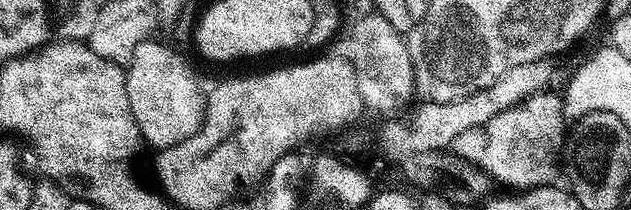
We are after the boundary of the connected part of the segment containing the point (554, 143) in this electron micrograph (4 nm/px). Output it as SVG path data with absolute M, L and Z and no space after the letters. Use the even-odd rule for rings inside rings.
M547 91L532 94L519 105L500 112L484 130L485 150L482 164L490 171L501 171L504 175L517 174L524 185L533 184L544 161L554 161L561 148L566 133L563 98Z

